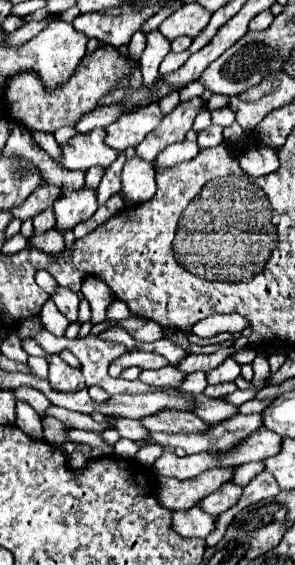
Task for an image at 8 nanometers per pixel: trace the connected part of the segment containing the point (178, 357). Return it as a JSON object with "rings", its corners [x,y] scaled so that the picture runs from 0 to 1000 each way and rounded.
{"rings":[[[549,598],[515,607],[461,604],[461,609],[475,619],[525,623],[556,630],[580,646],[600,644],[600,641],[614,639],[641,627],[641,623],[614,616],[614,612],[600,612],[600,609],[590,611],[586,605],[563,598]]]}

